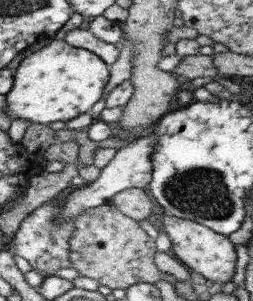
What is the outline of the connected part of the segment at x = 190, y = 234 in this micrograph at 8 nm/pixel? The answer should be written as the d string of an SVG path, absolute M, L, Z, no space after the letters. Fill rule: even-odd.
M164 215L160 224L171 243L169 253L190 272L197 272L212 283L224 284L232 280L232 274L236 268L236 252L234 244L227 236L218 234L192 220L182 220L172 216Z

